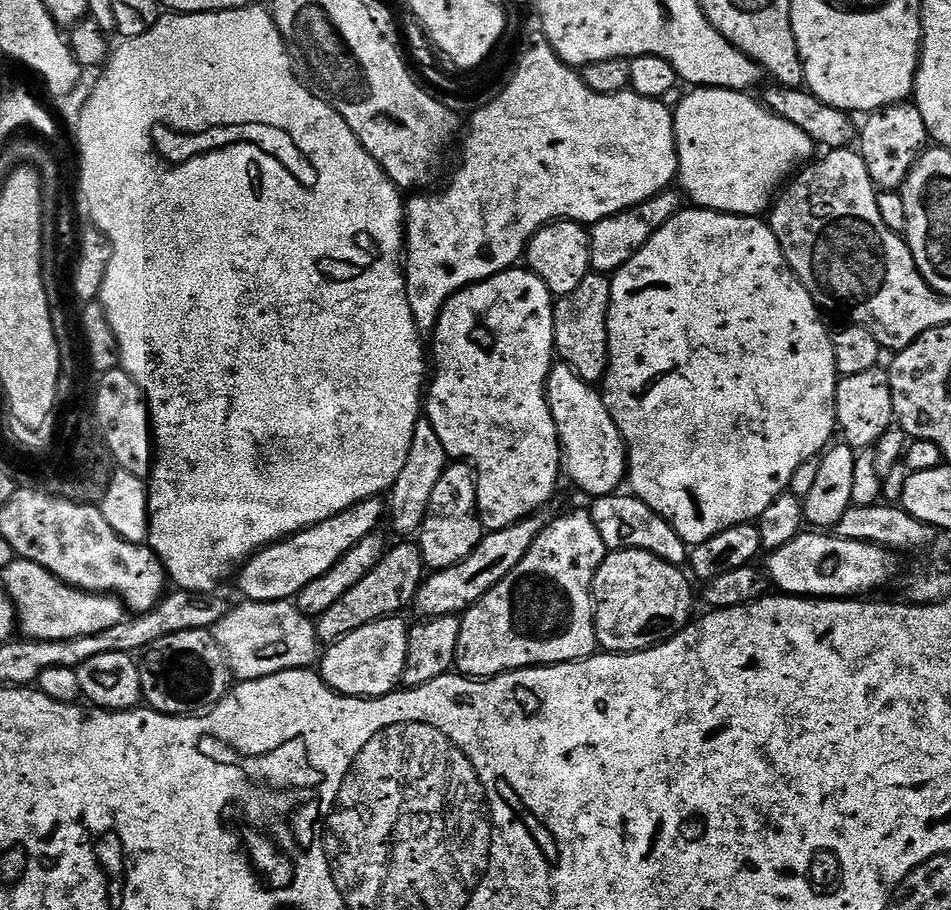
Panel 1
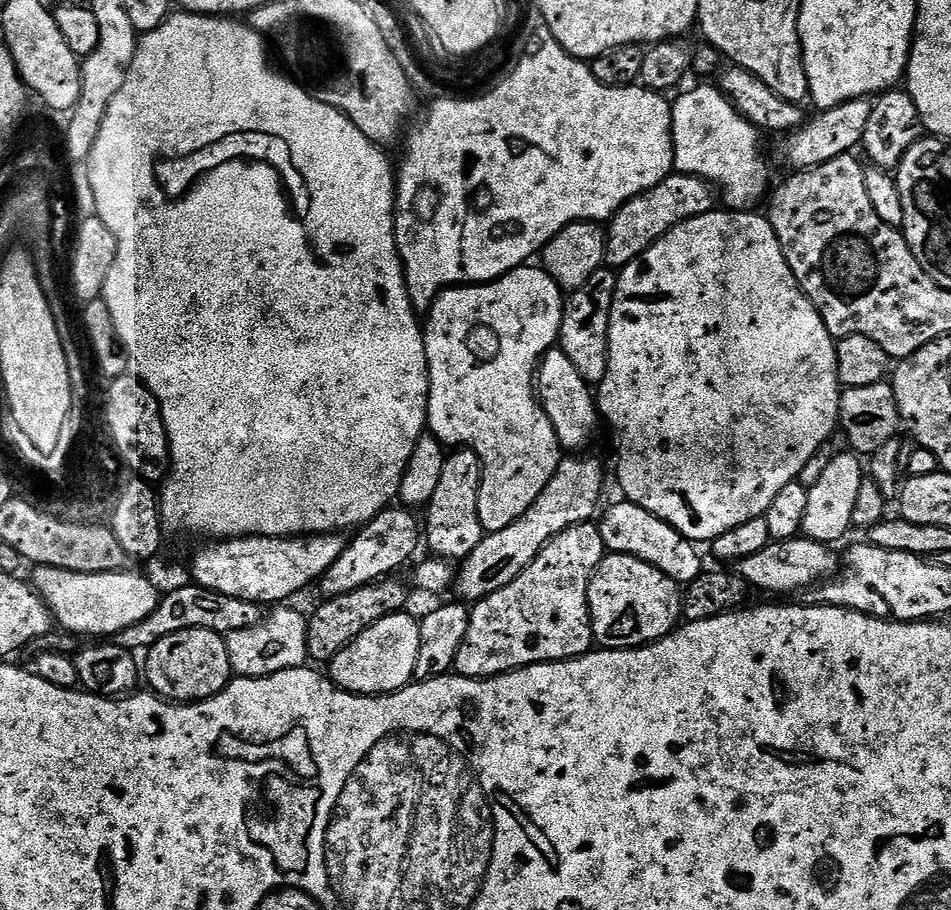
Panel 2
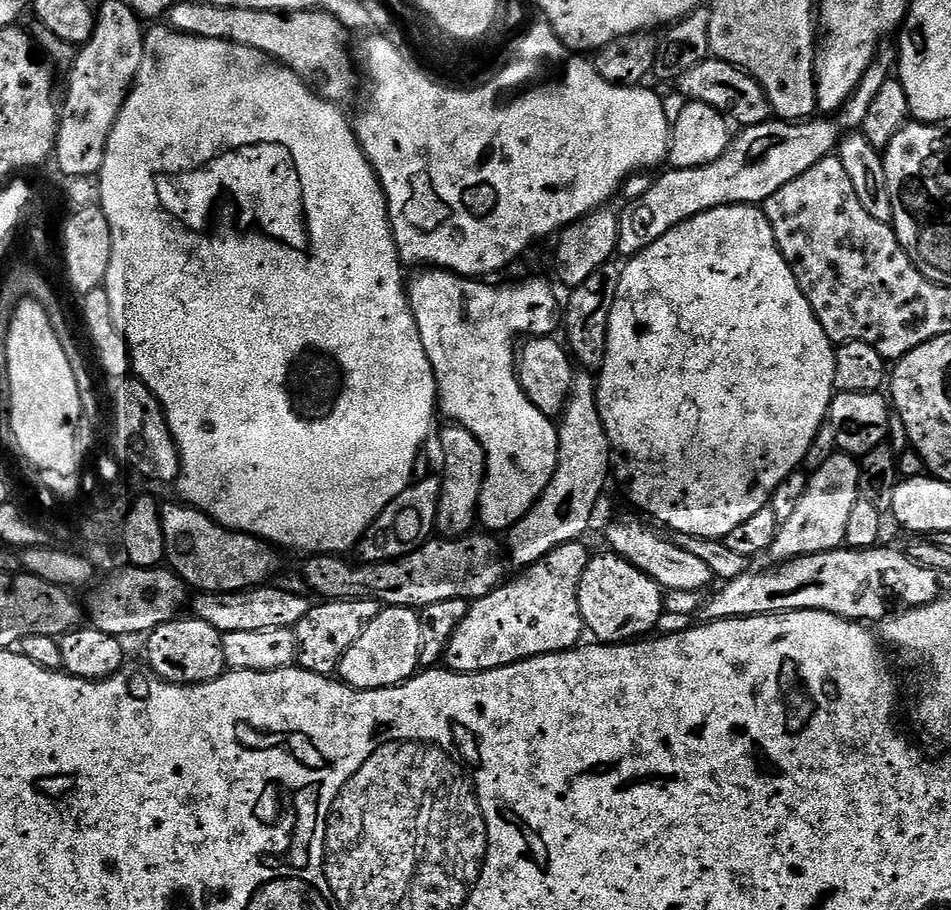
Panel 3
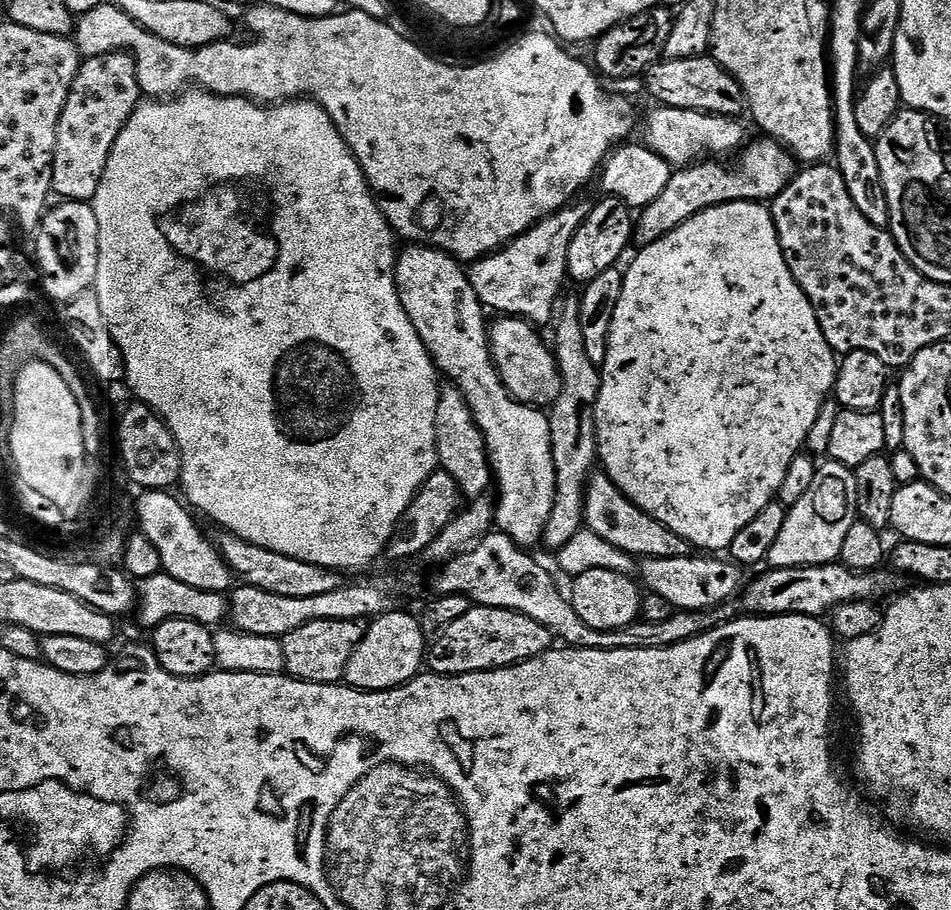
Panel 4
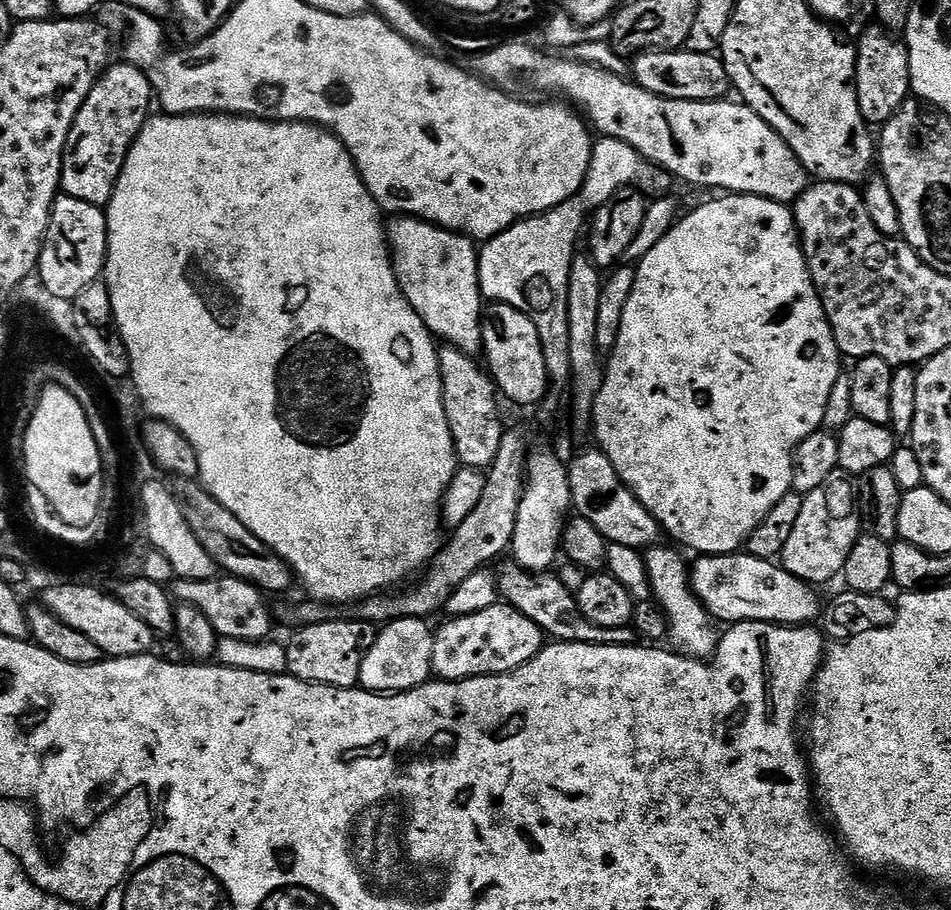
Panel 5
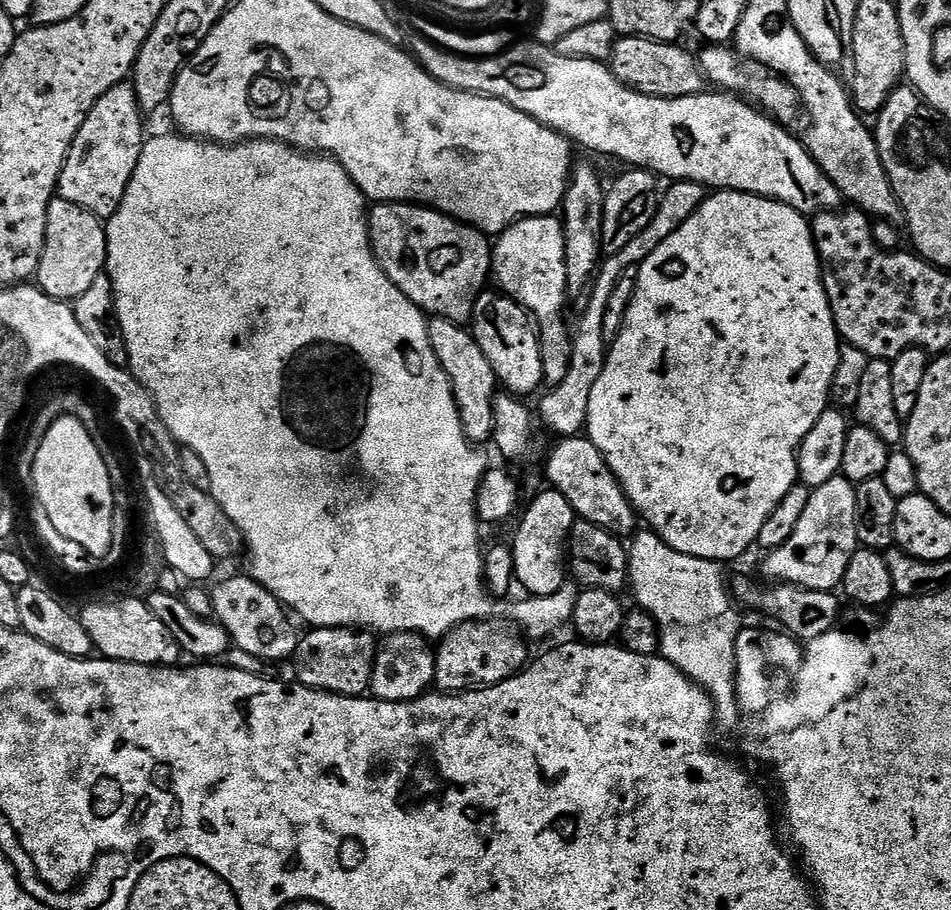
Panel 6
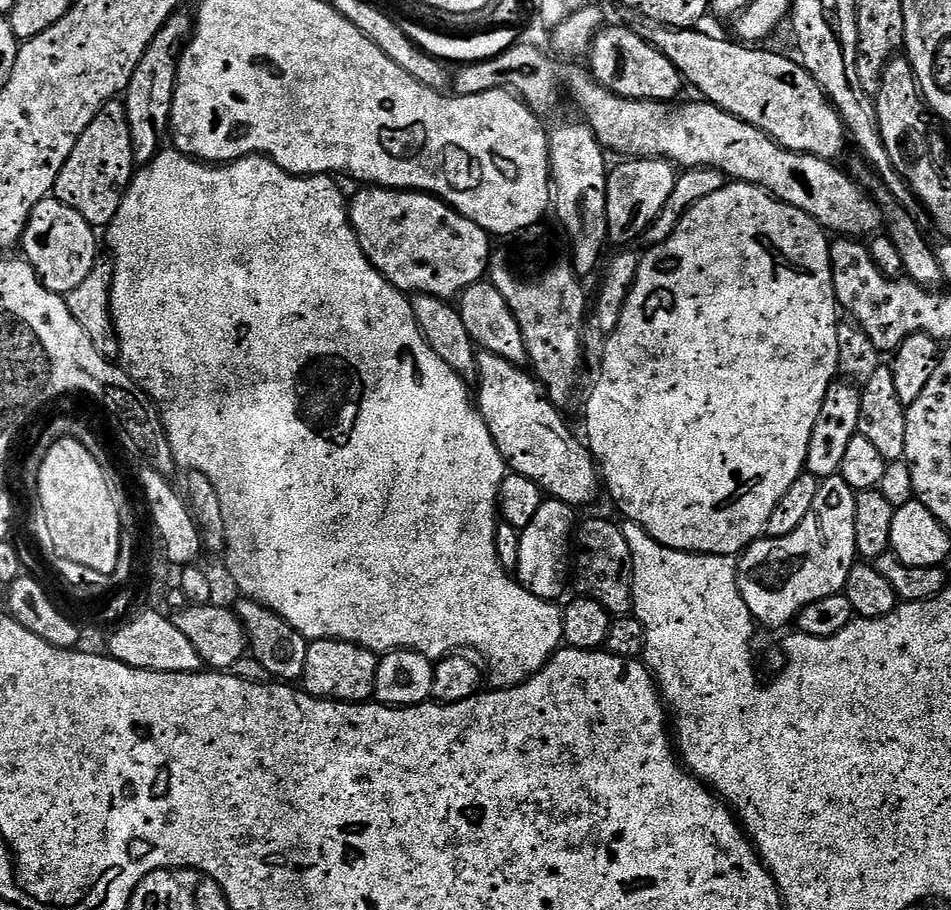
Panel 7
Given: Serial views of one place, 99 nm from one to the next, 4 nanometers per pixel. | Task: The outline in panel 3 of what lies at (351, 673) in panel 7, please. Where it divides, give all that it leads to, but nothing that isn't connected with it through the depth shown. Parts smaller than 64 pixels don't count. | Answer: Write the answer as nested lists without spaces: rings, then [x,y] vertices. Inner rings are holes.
[[[324,600],[317,608],[316,605],[309,607],[306,618],[302,618],[302,622],[298,622],[294,629],[296,634],[295,663],[307,672],[313,672],[319,676],[332,676],[337,671],[340,659],[346,654],[346,650],[354,646],[358,638],[362,638],[362,630],[366,630],[366,626],[370,626],[370,622],[378,618],[380,611],[382,611],[382,606],[376,600]]]

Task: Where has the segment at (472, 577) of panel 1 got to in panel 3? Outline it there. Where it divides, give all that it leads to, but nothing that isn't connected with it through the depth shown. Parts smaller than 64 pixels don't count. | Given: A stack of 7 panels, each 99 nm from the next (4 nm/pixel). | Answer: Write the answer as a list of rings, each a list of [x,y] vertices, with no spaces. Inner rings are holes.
[[[584,370],[575,373],[572,399],[558,424],[560,460],[548,489],[535,508],[507,533],[507,555],[508,552],[512,555],[513,562],[520,570],[538,563],[543,556],[549,556],[563,544],[574,544],[584,538],[580,536],[587,534],[588,527],[592,524],[592,515],[600,504],[600,495],[608,484],[608,471],[612,468],[614,449],[608,438],[608,431],[600,421],[597,381],[593,377],[591,380],[587,375],[591,376]]]

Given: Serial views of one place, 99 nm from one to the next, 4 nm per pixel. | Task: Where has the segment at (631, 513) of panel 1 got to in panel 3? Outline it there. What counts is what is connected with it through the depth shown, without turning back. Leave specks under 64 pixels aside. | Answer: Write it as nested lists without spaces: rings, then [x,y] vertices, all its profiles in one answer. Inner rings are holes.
[[[620,520],[608,528],[608,544],[613,553],[628,560],[638,570],[642,570],[661,589],[673,592],[704,592],[708,583],[713,583],[714,577],[710,566],[690,554],[690,550],[682,550],[675,539],[659,536],[655,527],[647,528],[644,524],[632,524],[628,520]]]

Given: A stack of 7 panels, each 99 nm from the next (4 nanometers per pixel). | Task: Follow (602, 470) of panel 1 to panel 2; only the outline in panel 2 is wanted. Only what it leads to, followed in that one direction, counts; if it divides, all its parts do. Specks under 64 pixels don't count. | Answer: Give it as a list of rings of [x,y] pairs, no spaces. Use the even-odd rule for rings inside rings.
[[[559,346],[552,347],[540,361],[540,366],[536,369],[534,387],[540,407],[550,418],[556,437],[560,439],[561,449],[572,454],[584,450],[580,448],[591,442],[592,435],[596,432],[596,423],[601,423],[602,417],[594,399],[593,389],[582,378],[582,374],[574,370],[574,362],[566,358],[566,354]]]

